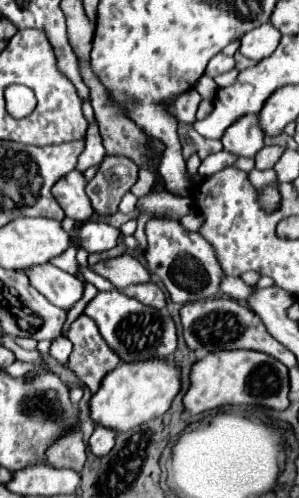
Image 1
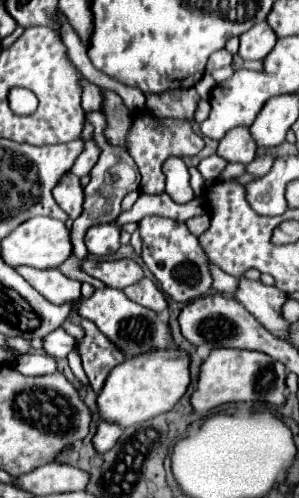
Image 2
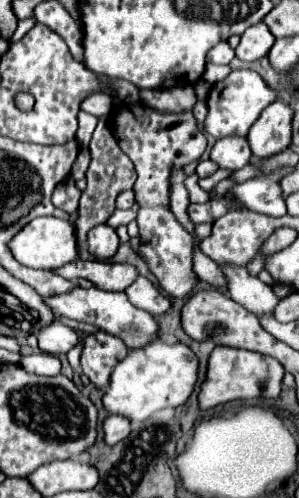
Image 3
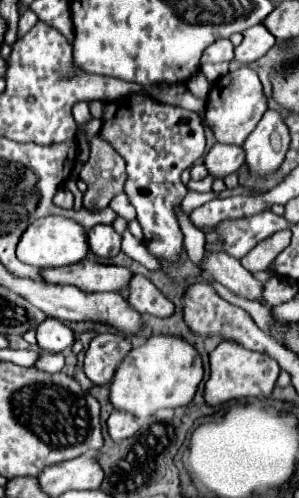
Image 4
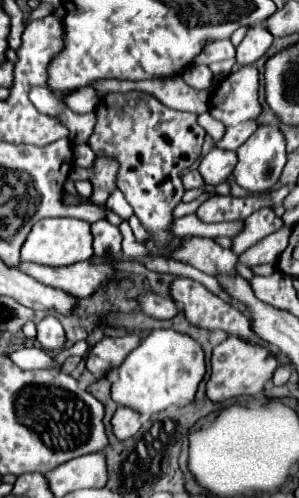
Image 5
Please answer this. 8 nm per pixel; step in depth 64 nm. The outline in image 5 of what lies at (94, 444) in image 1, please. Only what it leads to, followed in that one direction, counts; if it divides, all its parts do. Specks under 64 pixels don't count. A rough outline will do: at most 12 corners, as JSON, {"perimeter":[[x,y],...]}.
{"perimeter":[[118,406],[112,428],[118,440],[140,430],[140,414]]}

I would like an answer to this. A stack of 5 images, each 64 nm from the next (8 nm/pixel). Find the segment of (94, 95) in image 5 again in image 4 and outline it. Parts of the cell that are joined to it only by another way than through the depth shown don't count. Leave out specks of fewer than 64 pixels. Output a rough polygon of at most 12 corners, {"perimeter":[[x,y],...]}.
{"perimeter":[[88,101],[74,105],[72,114],[77,124],[92,118]]}

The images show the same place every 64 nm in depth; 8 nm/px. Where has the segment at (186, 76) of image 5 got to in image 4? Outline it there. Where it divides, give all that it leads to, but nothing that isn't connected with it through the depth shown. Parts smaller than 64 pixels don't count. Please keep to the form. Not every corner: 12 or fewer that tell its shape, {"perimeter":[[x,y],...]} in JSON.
{"perimeter":[[202,72],[186,82],[197,98],[206,99],[212,84]]}

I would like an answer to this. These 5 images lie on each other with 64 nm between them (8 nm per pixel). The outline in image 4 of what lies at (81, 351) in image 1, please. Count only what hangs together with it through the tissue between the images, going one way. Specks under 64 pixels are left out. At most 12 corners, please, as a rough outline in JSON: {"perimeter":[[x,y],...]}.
{"perimeter":[[118,334],[96,336],[84,358],[98,386],[112,380],[134,344]]}

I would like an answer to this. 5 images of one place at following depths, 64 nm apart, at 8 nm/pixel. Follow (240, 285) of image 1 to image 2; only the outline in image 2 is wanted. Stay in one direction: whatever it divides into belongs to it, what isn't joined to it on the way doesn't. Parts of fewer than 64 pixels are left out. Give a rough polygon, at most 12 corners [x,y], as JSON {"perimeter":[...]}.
{"perimeter":[[212,262],[208,272],[212,288],[222,294],[234,294],[238,280],[222,272]]}

